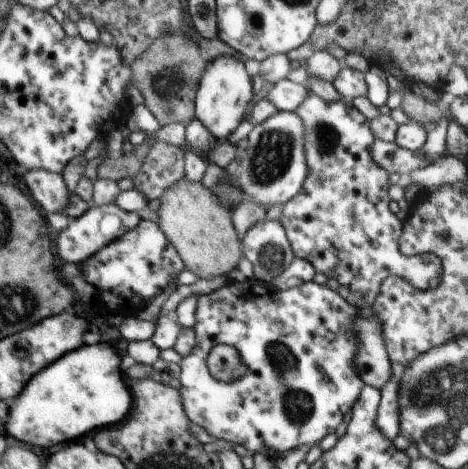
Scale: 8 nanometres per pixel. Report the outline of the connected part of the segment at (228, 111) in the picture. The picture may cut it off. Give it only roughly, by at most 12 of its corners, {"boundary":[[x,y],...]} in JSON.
{"boundary":[[241,58],[208,60],[196,117],[227,141],[253,98]]}

